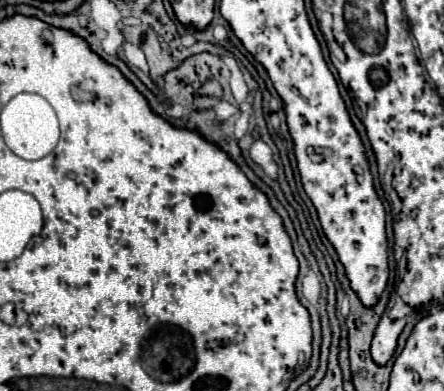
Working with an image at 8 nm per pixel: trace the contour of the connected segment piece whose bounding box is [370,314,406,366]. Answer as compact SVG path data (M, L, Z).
M388 314L382 316L382 320L374 332L374 340L372 340L372 348L370 348L370 354L376 364L382 366L390 360L390 356L394 354L394 348L396 348L398 334L402 332L404 324L406 324L404 320L392 320Z

